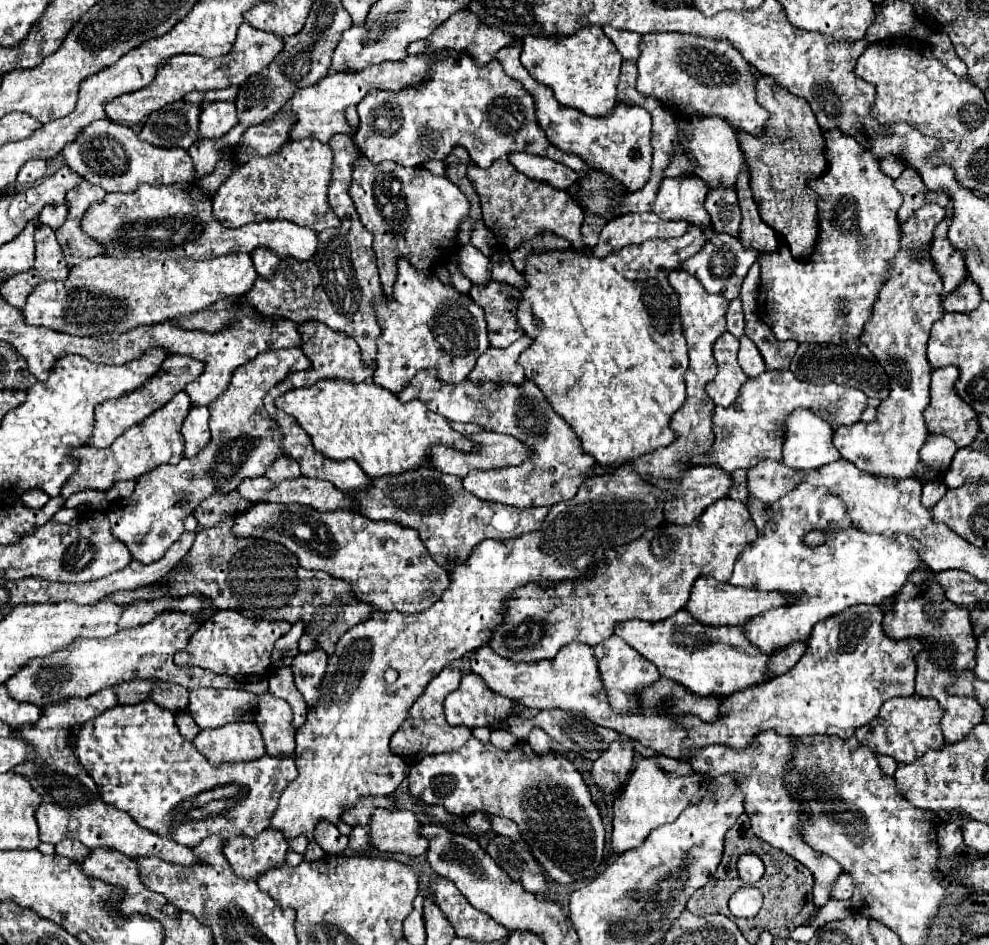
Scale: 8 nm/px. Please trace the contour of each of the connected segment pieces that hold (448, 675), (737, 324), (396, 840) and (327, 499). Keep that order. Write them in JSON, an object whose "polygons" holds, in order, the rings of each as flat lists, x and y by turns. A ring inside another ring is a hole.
{"polygons":[[[444,667,426,687,426,691,418,697,418,701,412,705,408,719,400,725,400,729,392,735,390,739,390,751,394,755,400,755,406,761,418,763,422,757,430,753,440,753,440,751,450,751,462,747,470,739,471,729,468,727,450,727,444,719,444,699,450,691,458,687,462,679,462,673,456,667]],[[734,299,730,303,730,309,726,313,726,319,728,319,728,331,734,337,740,339,744,335,744,315,742,315,742,303,740,303,740,299]],[[374,809,368,831,370,845,382,853,404,853,418,857,428,849,428,839,418,833,418,821,412,811]],[[286,479,286,483,274,483,266,501,272,503,300,503,310,505,316,511,336,511,336,509,356,509,354,501,348,499,330,481,322,479]]]}

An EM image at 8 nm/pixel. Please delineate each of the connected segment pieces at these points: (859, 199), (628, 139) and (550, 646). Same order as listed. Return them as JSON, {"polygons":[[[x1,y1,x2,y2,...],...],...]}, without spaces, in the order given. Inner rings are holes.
{"polygons":[[[824,131,824,155,826,155,826,171,808,183,808,187,816,193,816,205,818,205,818,245,812,247,812,253,808,255,808,259,794,259,790,255,790,249,786,247,786,243,780,243,780,249,772,255,758,255,758,263,760,263,760,291,758,291,758,317,772,329,772,333,776,335,778,341,788,341,794,339,798,343,842,343,842,341,852,341,858,339,862,333,864,323,872,317,872,305,878,299,878,291,884,285,884,277,888,273,890,261,894,259,894,255,900,251,900,239,898,239,898,207,902,205,902,195,896,191,894,181,884,175,880,171,880,161,870,155,870,151,866,151,854,137,850,135,842,135,842,131]],[[516,39,514,45,508,45,508,47,502,47,496,55,496,59,502,63,506,75,518,79,526,91,530,91,530,95,534,97,534,103,536,103,536,121,538,125,542,127,542,131,546,133,546,137,550,139,550,143,566,153,572,153,572,155,578,155,584,163,594,163,594,167,598,167,598,171,606,171,612,179,618,179,618,183,622,183,622,187,626,187,626,191,634,193,638,189,642,189,646,185,646,181,650,179,650,165,652,165,652,145,650,145,650,113,638,105,626,105,626,103,616,103,614,111,610,115,604,115,604,117,588,117,588,115,582,115,580,111,574,111,572,107,562,107,556,99,554,99,554,93,546,87,546,85,540,85,536,83,530,73,522,67,520,63,520,53,522,53,522,41]],[[728,497,718,499,690,525,662,523,628,545,606,549,604,559,590,569,582,583,516,587,504,603,502,627,494,631,488,647,514,663,536,663,554,659,572,641,594,647,612,635,616,623,626,619,664,621,684,609,690,587,700,575,728,581,734,561,754,537,758,537,758,531,746,505]]]}

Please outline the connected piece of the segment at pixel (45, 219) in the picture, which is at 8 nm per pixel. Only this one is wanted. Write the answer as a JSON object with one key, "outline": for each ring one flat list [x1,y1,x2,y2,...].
{"outline":[[56,203,56,205,46,207,46,209,40,213,38,219,40,219,42,225,48,225,48,227,52,227,52,229,56,231,56,229,62,227,62,223,66,221,66,213,68,213,66,203]]}

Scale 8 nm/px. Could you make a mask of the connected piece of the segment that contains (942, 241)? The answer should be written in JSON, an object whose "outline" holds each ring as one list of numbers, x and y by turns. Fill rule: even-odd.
{"outline":[[942,219,938,229,934,231,934,243,930,245,930,255,944,281,942,297,952,293,965,280,967,273,964,254,954,251,954,247,950,247,950,241,946,239,948,227,950,227,950,219]]}

